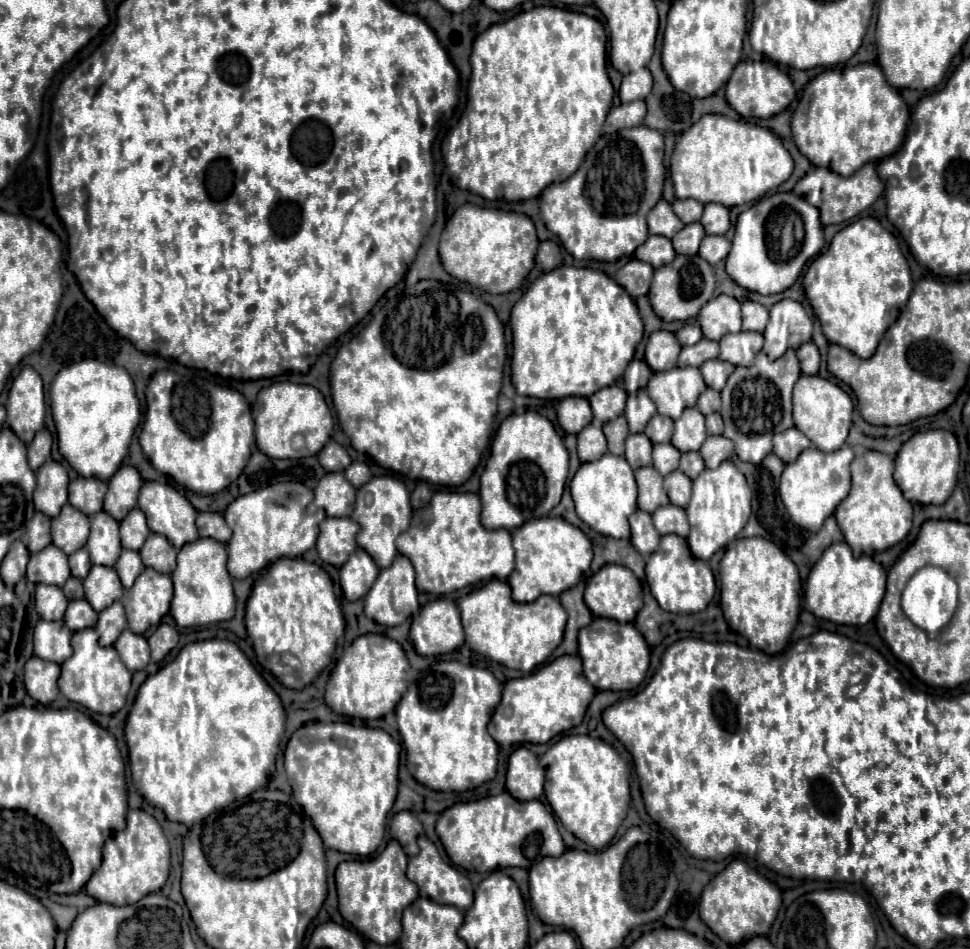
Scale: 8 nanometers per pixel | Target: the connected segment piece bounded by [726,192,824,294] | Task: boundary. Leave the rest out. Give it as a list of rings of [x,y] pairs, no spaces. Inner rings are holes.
[[[793,192],[774,194],[774,196],[768,196],[760,200],[760,202],[756,202],[754,206],[750,206],[748,210],[744,210],[738,216],[736,232],[734,232],[734,240],[732,240],[732,250],[730,250],[730,254],[726,258],[726,274],[738,286],[742,286],[746,290],[752,290],[752,292],[758,292],[758,294],[778,294],[778,292],[784,292],[786,288],[790,288],[796,282],[796,278],[800,276],[806,262],[816,258],[822,248],[824,248],[824,234],[822,234],[822,224],[818,220],[818,210],[814,206],[810,206],[804,198],[798,198]],[[780,204],[789,206],[800,214],[802,220],[804,220],[804,230],[806,230],[800,252],[788,262],[774,262],[768,256],[766,240],[764,240],[764,236],[766,236],[766,228],[764,228],[766,218],[774,208],[780,207]]]

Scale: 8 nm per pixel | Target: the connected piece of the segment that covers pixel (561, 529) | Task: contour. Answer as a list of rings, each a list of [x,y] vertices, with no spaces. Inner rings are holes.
[[[544,516],[524,522],[520,528],[512,530],[512,546],[516,550],[516,566],[508,576],[508,584],[512,588],[512,598],[520,604],[528,604],[544,594],[560,596],[560,592],[582,580],[592,562],[592,542],[580,528],[564,518]]]

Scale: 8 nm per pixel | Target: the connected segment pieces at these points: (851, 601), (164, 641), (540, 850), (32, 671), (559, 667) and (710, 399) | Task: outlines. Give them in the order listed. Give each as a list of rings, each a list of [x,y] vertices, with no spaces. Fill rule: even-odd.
[[[838,542],[826,548],[822,558],[810,570],[804,586],[804,608],[816,618],[834,624],[864,626],[878,614],[878,606],[884,598],[884,584],[886,572],[880,564],[870,556],[852,556],[850,546],[846,542]]]
[[[160,624],[158,630],[148,638],[148,644],[152,652],[152,662],[160,662],[178,644],[178,632],[174,626]]]
[[[508,792],[476,802],[454,804],[440,814],[436,834],[452,864],[474,872],[492,872],[510,866],[532,868],[532,864],[544,856],[560,856],[566,850],[556,820],[544,804],[540,800],[520,802]]]
[[[32,656],[24,666],[24,686],[26,692],[40,704],[50,704],[58,696],[58,676],[60,666],[54,662],[40,660]]]
[[[560,656],[554,662],[536,670],[534,674],[508,680],[504,684],[502,702],[488,724],[488,734],[500,746],[526,742],[546,744],[556,734],[582,722],[582,716],[594,694],[594,686],[584,680],[582,660],[578,656]]]
[[[708,388],[708,390],[700,396],[696,408],[700,408],[700,412],[702,412],[704,416],[708,416],[708,414],[712,414],[712,412],[718,412],[718,410],[720,410],[720,392]]]

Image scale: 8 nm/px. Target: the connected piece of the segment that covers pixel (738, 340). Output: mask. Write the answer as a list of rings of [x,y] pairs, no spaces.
[[[760,332],[728,334],[720,340],[720,360],[726,360],[734,366],[748,366],[762,350],[762,346],[764,336]]]

